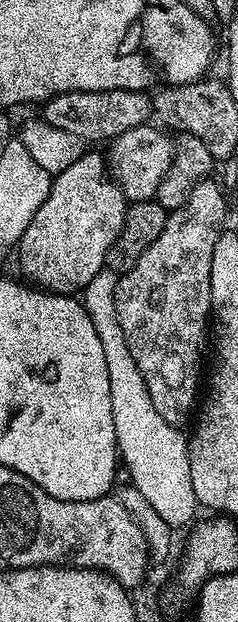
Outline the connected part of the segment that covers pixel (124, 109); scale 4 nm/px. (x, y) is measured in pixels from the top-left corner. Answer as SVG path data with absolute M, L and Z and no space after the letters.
M115 89L93 93L60 93L43 106L42 120L58 131L70 131L86 143L111 143L118 135L134 131L134 127L149 124L154 117L154 101L147 92L138 89Z

